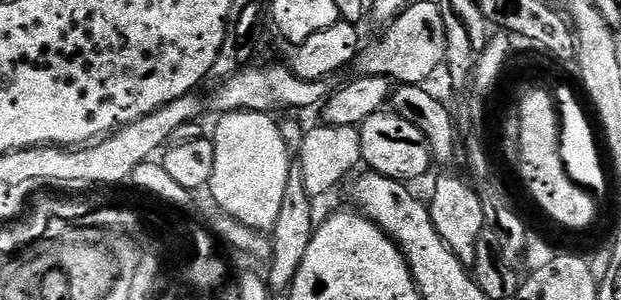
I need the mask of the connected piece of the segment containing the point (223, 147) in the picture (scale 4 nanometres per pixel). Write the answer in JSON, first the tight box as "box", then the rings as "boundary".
{"box":[207,110,291,232],"boundary":[[[236,110],[216,119],[217,131],[211,134],[215,148],[215,168],[207,187],[213,193],[213,202],[221,214],[230,214],[235,220],[262,232],[272,231],[291,165],[291,151],[283,140],[280,125],[268,114]]]}

